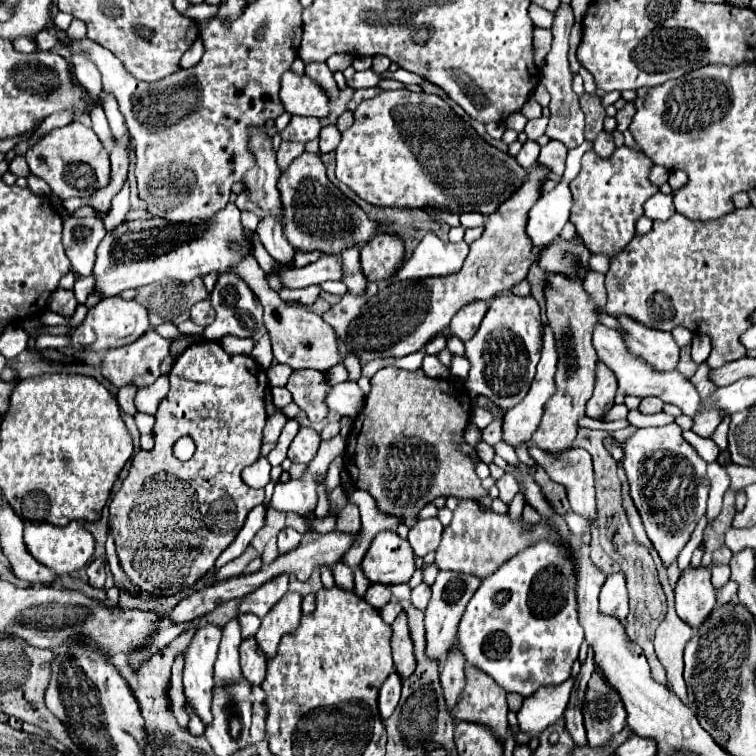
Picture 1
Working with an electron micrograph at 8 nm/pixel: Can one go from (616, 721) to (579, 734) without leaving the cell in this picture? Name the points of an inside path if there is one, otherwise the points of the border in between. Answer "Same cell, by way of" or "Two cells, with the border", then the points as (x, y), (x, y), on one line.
Two cells, with the border (587, 745), (587, 734), (583, 723), (582, 708), (585, 700), (588, 682), (590, 681), (592, 674), (596, 670)

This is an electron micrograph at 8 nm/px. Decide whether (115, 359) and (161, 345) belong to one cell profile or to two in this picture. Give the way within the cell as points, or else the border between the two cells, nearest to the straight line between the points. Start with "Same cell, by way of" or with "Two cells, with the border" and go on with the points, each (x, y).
Same cell, by way of (136, 362)

